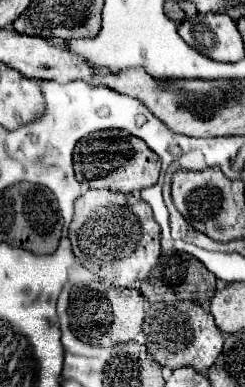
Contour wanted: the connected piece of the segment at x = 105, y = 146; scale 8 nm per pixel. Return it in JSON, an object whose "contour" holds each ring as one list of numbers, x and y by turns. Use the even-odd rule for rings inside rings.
{"contour":[[105,131,97,137,83,137,75,151,73,151,73,169,75,177,81,185,87,185,89,189,109,189,109,191,121,191,121,193,135,193,145,187,151,187,159,179,161,161,145,143,133,135,127,135,123,131]]}

